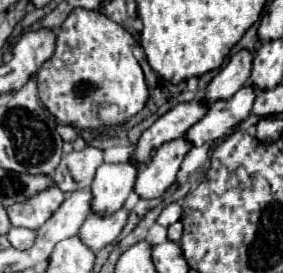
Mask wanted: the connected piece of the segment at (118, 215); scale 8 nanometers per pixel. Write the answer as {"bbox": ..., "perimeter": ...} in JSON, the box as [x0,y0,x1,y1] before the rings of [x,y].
{"bbox":[78,209,128,251],"perimeter":[[[124,209],[116,211],[114,215],[110,215],[106,219],[102,219],[102,217],[98,217],[98,215],[92,213],[84,221],[84,225],[80,227],[78,237],[92,251],[100,251],[100,249],[104,249],[106,245],[110,245],[120,235],[122,227],[126,225],[126,219],[128,219],[128,215],[126,215]]]}

